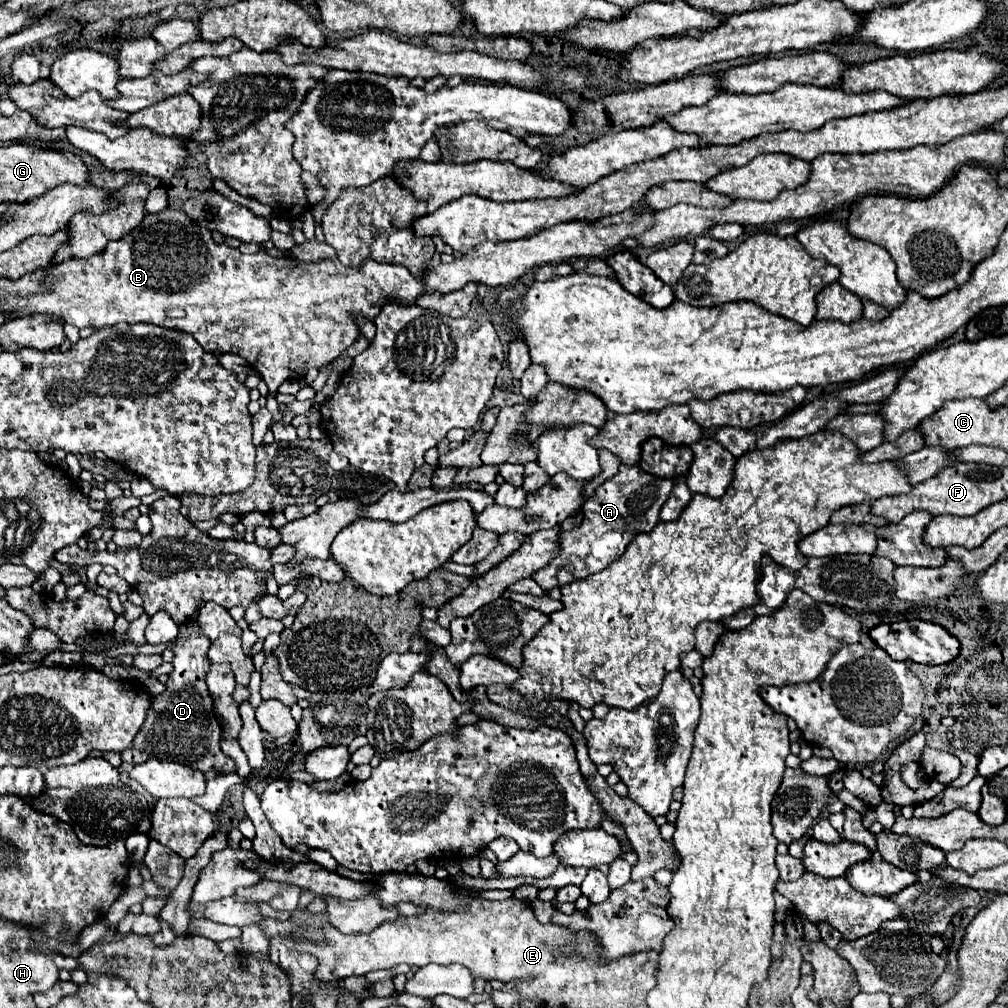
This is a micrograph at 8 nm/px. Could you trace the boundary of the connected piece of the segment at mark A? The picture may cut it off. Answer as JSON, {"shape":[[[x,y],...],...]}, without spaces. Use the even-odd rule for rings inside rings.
{"shape":[[[624,466],[626,478],[610,478],[602,486],[596,488],[596,492],[584,502],[582,514],[584,520],[580,526],[572,528],[570,532],[562,532],[562,550],[560,554],[544,566],[540,572],[534,572],[532,578],[548,592],[556,586],[568,584],[570,580],[586,578],[594,572],[604,570],[610,562],[618,560],[626,546],[632,542],[632,538],[640,532],[650,532],[658,524],[658,514],[662,504],[668,500],[674,480],[670,478],[656,478],[638,466]]]}

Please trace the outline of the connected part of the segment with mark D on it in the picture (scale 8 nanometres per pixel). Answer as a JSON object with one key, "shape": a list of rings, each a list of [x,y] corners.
{"shape":[[[192,622],[176,638],[172,652],[174,670],[168,676],[166,690],[152,700],[152,706],[146,714],[146,722],[134,740],[134,748],[122,752],[124,766],[136,766],[148,758],[172,760],[186,764],[188,768],[210,772],[220,770],[222,774],[236,772],[236,762],[220,750],[220,724],[212,712],[212,698],[206,688],[206,674],[210,670],[208,652],[210,640],[198,632],[198,624]]]}

